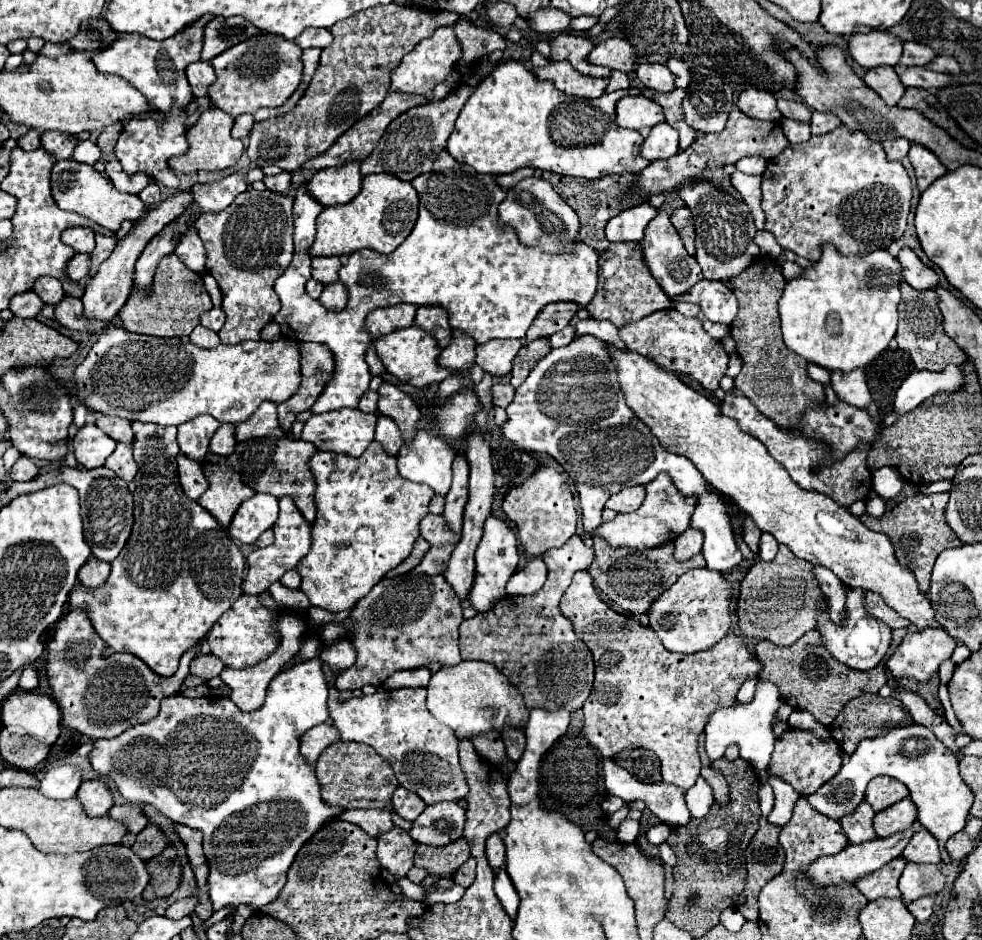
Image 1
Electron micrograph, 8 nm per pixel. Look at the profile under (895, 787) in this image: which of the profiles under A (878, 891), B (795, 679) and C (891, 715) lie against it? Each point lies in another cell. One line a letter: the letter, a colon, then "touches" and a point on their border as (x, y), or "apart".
A: apart
B: apart
C: apart

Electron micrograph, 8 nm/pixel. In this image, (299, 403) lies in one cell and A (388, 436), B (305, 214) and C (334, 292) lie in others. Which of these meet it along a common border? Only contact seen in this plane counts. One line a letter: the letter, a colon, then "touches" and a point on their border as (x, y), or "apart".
A: apart
B: touches (334, 365)
C: apart

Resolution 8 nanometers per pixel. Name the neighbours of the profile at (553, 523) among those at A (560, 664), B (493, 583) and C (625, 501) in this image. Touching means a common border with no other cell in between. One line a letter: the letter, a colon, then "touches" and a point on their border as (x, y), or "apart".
A: touches (559, 545)
B: touches (517, 538)
C: apart

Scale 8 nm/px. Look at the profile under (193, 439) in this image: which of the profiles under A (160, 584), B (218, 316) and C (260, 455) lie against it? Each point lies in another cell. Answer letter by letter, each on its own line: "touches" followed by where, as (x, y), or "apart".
A: touches (177, 441)
B: apart
C: apart

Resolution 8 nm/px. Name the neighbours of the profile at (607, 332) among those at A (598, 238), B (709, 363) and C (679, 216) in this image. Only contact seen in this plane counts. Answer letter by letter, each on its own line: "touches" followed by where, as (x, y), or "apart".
A: apart
B: touches (620, 338)
C: apart

